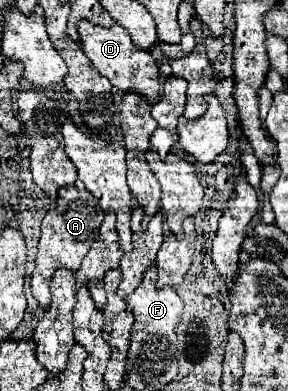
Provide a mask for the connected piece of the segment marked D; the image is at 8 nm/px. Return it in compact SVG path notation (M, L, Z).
M81 20L77 22L77 30L81 36L81 48L83 52L89 56L89 60L93 62L93 66L105 76L109 78L109 82L127 92L127 90L139 90L143 92L143 96L147 100L151 100L151 104L155 104L161 98L161 82L159 82L159 68L151 56L151 52L147 50L139 50L133 46L129 32L125 28L121 28L119 24L113 24L111 28L93 24L89 20Z

